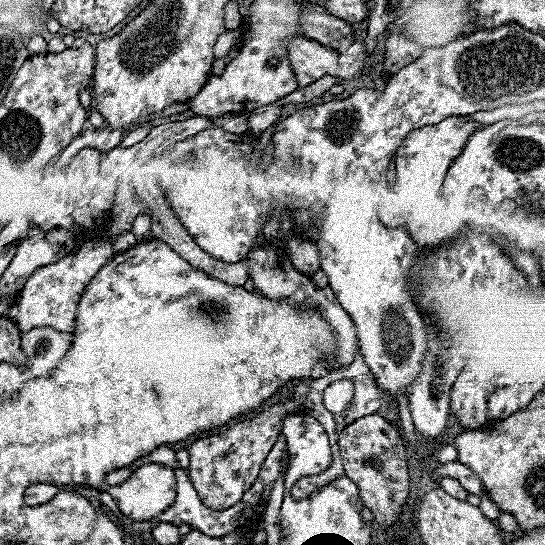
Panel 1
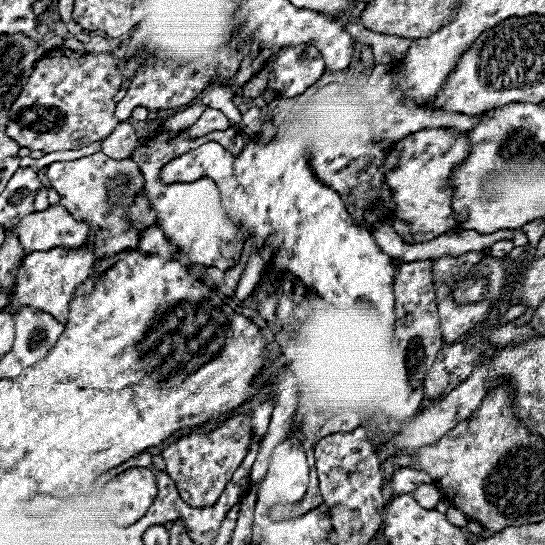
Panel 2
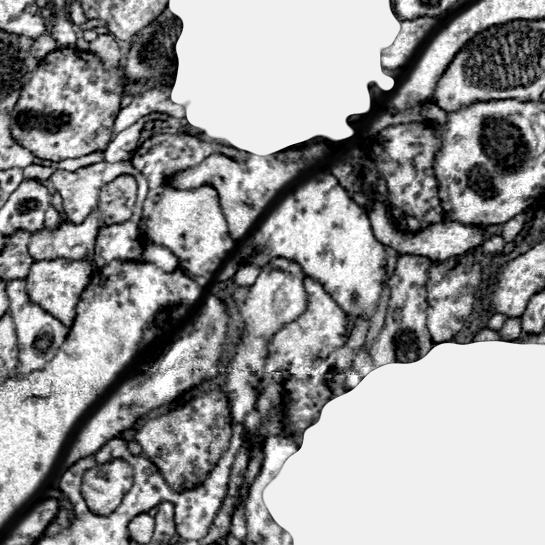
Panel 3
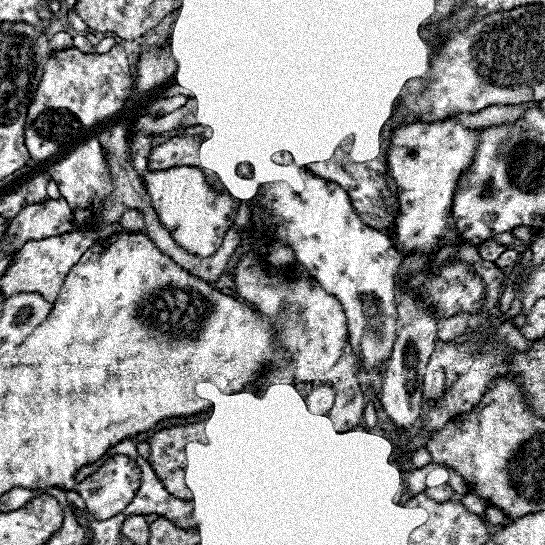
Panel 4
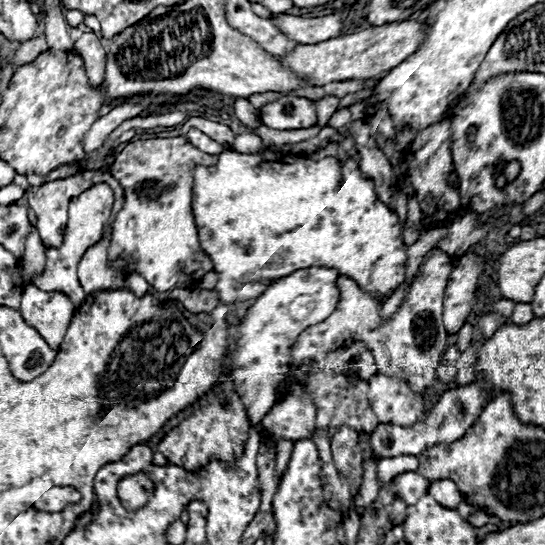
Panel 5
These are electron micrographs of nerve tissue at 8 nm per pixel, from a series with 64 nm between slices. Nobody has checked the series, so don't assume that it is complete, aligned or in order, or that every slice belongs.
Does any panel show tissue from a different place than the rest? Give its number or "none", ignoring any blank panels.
none

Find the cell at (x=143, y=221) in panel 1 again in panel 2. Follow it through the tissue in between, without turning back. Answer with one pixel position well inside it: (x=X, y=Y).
(x=154, y=240)

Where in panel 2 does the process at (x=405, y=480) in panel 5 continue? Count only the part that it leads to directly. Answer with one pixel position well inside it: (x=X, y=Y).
(x=404, y=481)

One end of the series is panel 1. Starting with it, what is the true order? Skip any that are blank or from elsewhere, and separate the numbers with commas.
1, 4, 2, 3, 5

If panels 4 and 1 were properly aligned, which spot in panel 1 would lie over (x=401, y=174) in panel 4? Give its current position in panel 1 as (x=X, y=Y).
(x=402, y=169)

